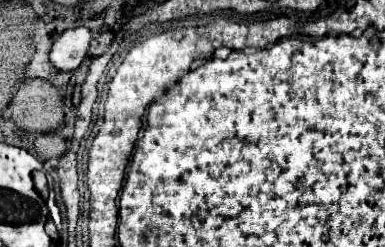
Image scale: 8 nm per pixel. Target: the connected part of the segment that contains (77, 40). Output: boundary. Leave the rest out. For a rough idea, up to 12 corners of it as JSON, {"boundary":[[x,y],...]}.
{"boundary":[[65,30],[53,42],[49,62],[73,72],[87,56],[91,32]]}

